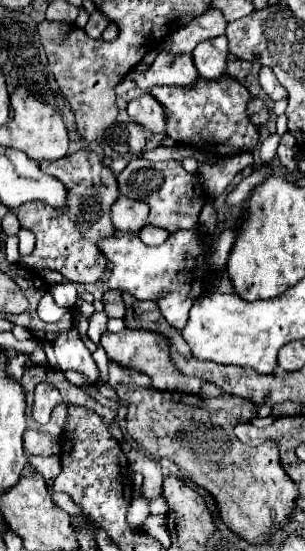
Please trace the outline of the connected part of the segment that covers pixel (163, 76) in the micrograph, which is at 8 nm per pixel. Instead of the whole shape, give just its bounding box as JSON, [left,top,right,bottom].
[137,53,199,93]

